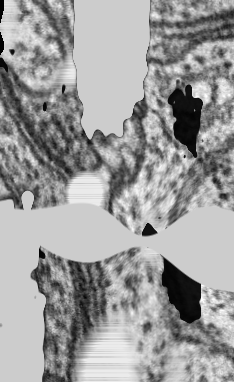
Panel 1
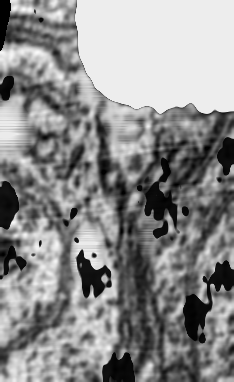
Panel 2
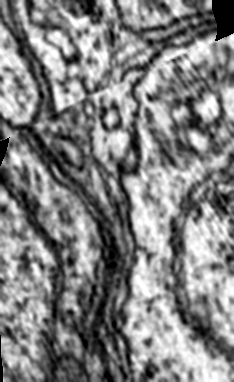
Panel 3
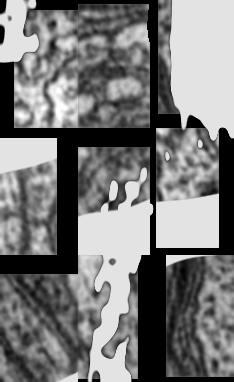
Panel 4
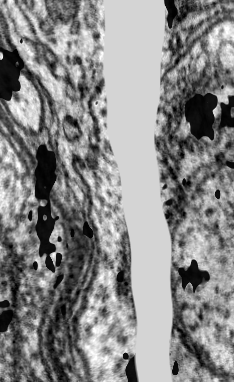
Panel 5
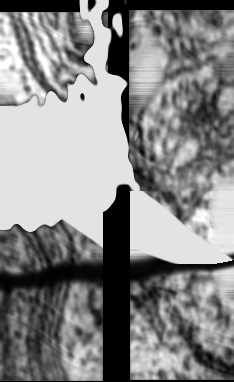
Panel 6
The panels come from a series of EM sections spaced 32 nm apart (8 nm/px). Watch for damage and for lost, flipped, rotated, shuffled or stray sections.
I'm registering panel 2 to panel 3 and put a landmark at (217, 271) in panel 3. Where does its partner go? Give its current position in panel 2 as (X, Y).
(29, 284)

